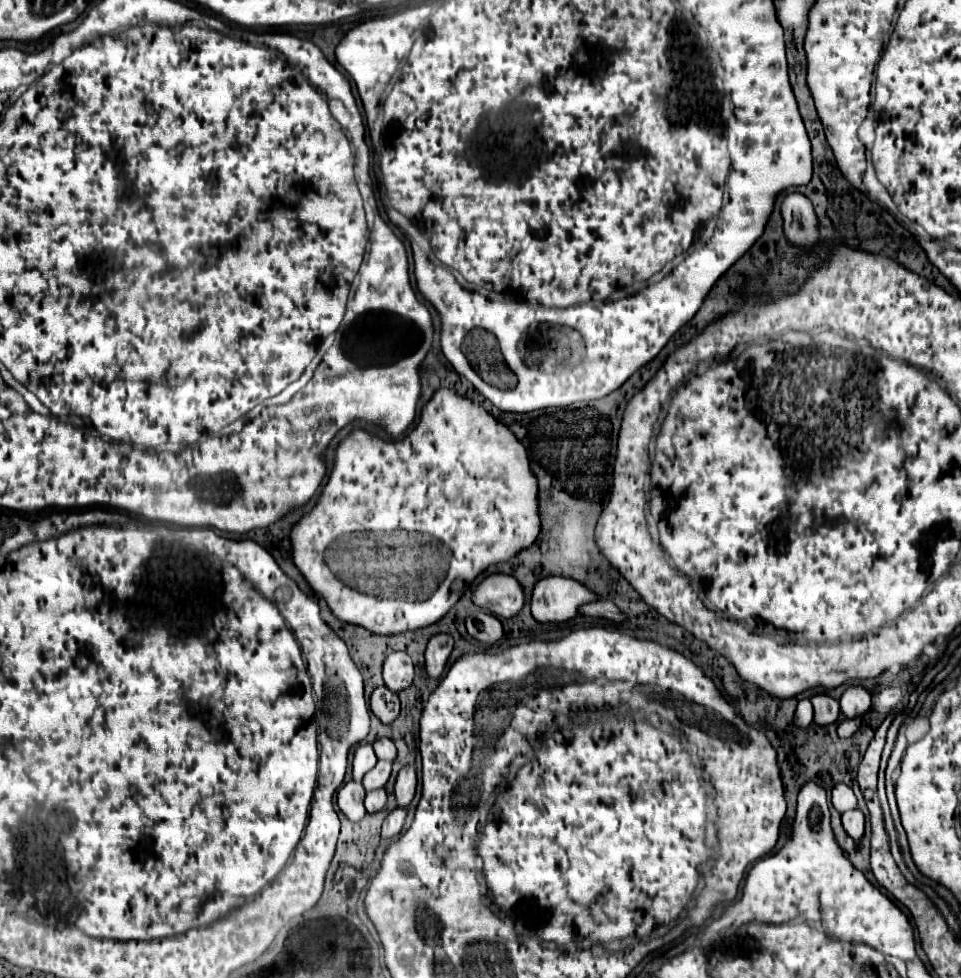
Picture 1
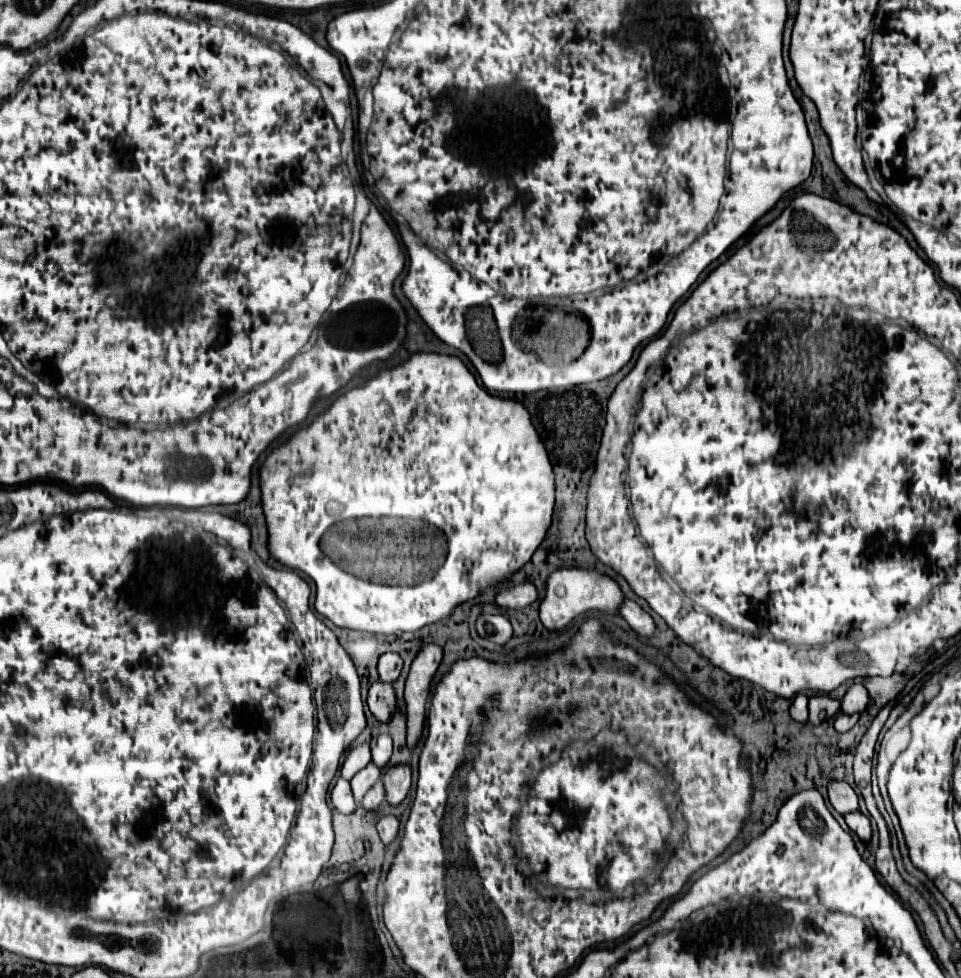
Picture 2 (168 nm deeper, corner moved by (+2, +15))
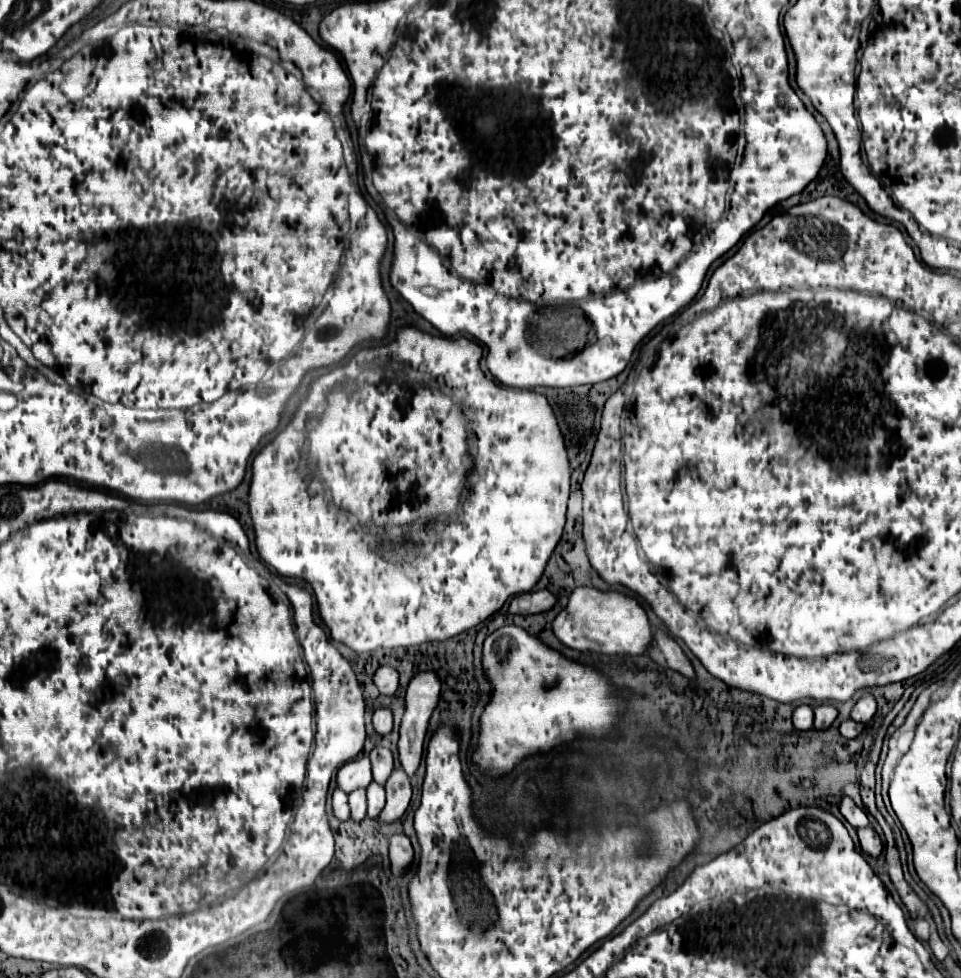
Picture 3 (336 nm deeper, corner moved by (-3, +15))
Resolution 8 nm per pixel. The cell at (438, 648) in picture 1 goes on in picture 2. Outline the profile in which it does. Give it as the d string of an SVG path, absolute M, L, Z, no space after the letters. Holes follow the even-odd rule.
M425 645L411 663L411 671L405 683L407 701L407 745L413 747L421 735L425 721L425 701L429 693L431 679L441 663L443 649L439 645Z

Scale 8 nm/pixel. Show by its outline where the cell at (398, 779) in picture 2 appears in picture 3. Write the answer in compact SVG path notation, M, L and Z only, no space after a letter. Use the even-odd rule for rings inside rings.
M394 769L388 783L386 783L386 805L380 813L380 821L382 823L394 823L398 821L412 797L412 785L410 779L406 777L406 773L402 773L402 769Z

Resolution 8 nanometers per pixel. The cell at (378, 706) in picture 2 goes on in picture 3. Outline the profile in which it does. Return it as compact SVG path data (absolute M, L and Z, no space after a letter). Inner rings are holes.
M376 709L374 717L372 717L372 725L374 725L374 731L378 735L388 735L392 731L392 713L390 713L390 709Z

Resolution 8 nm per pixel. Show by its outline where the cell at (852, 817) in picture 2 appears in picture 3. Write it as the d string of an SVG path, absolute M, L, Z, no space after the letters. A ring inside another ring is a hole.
M872 827L866 829L858 829L858 839L860 839L860 847L864 853L868 853L870 857L878 857L884 849L880 837L876 835L876 831Z

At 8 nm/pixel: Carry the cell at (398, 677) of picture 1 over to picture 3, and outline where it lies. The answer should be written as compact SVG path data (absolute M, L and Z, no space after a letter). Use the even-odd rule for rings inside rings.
M388 665L378 667L378 671L374 673L374 685L382 695L392 695L398 689L398 671Z

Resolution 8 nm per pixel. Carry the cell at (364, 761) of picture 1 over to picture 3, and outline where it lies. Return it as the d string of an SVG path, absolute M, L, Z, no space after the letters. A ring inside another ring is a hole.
M354 759L340 767L336 775L338 789L344 793L352 793L356 789L366 789L372 783L372 771L370 771L370 759Z

